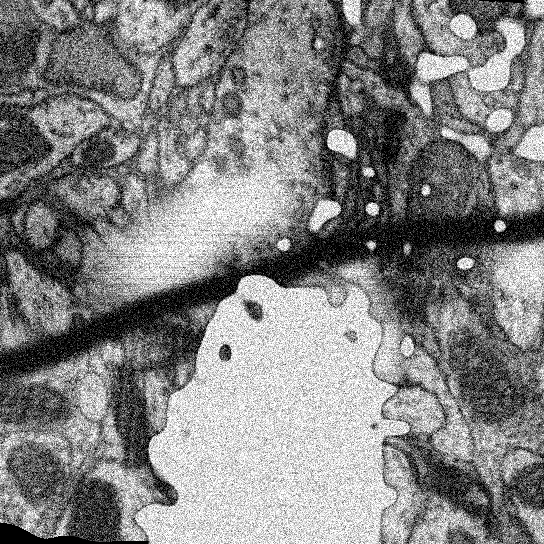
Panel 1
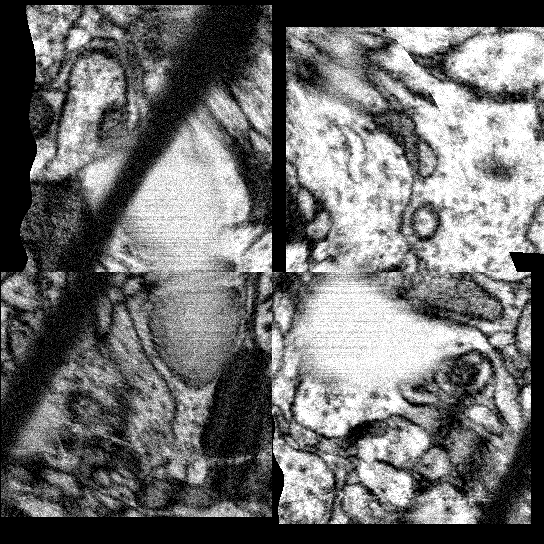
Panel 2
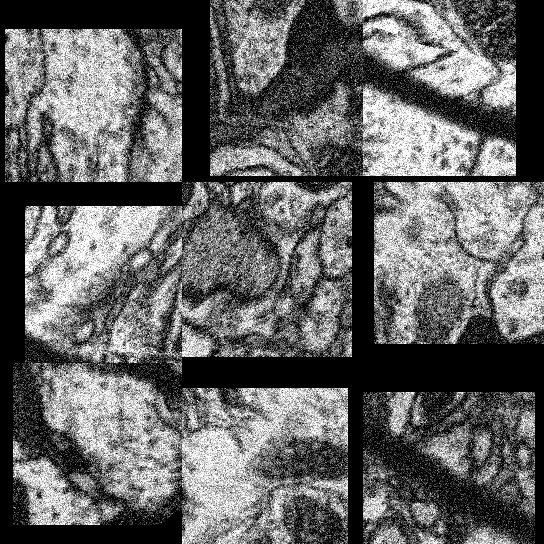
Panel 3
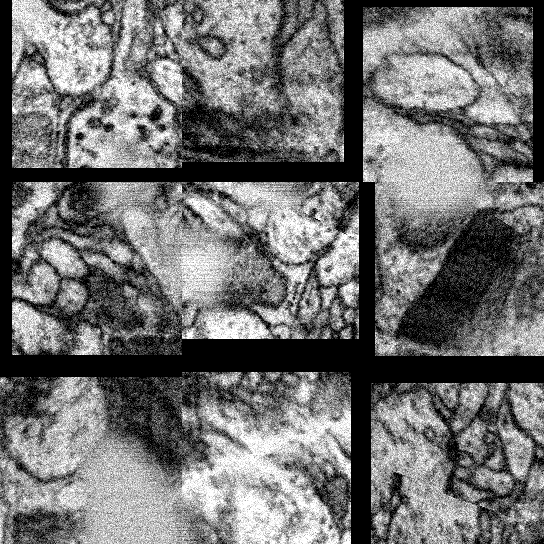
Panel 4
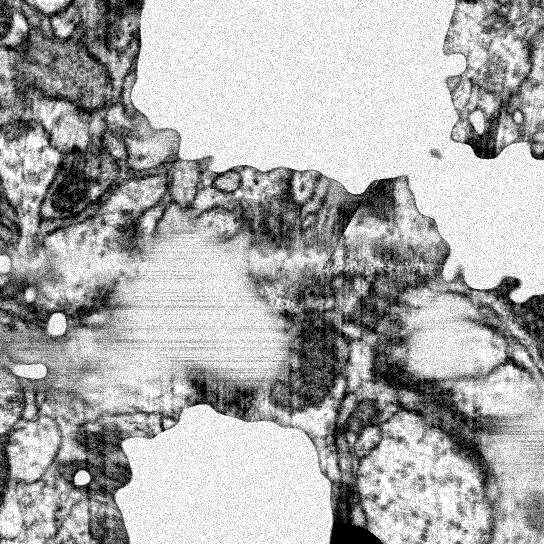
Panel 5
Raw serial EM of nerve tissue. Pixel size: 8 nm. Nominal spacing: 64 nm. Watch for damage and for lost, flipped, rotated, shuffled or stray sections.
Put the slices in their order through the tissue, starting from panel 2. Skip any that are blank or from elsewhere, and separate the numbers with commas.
2, 4, 1, 3, 5

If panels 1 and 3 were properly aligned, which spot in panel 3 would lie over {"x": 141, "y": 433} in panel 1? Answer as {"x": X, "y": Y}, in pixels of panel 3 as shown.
{"x": 38, "y": 433}

